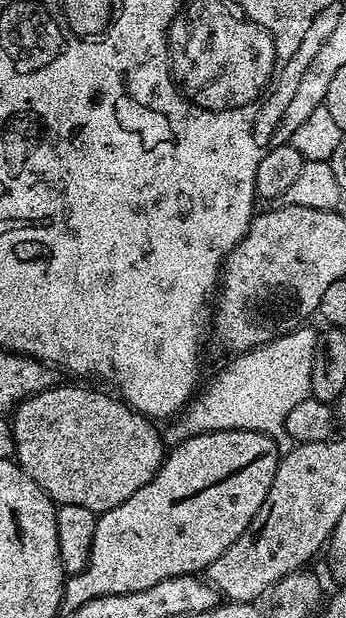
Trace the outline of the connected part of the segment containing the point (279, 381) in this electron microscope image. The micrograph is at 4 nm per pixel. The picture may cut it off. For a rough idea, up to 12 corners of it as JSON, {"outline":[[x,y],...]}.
{"outline":[[301,325],[237,354],[171,420],[175,445],[257,431],[281,452],[312,394],[317,332]]}

